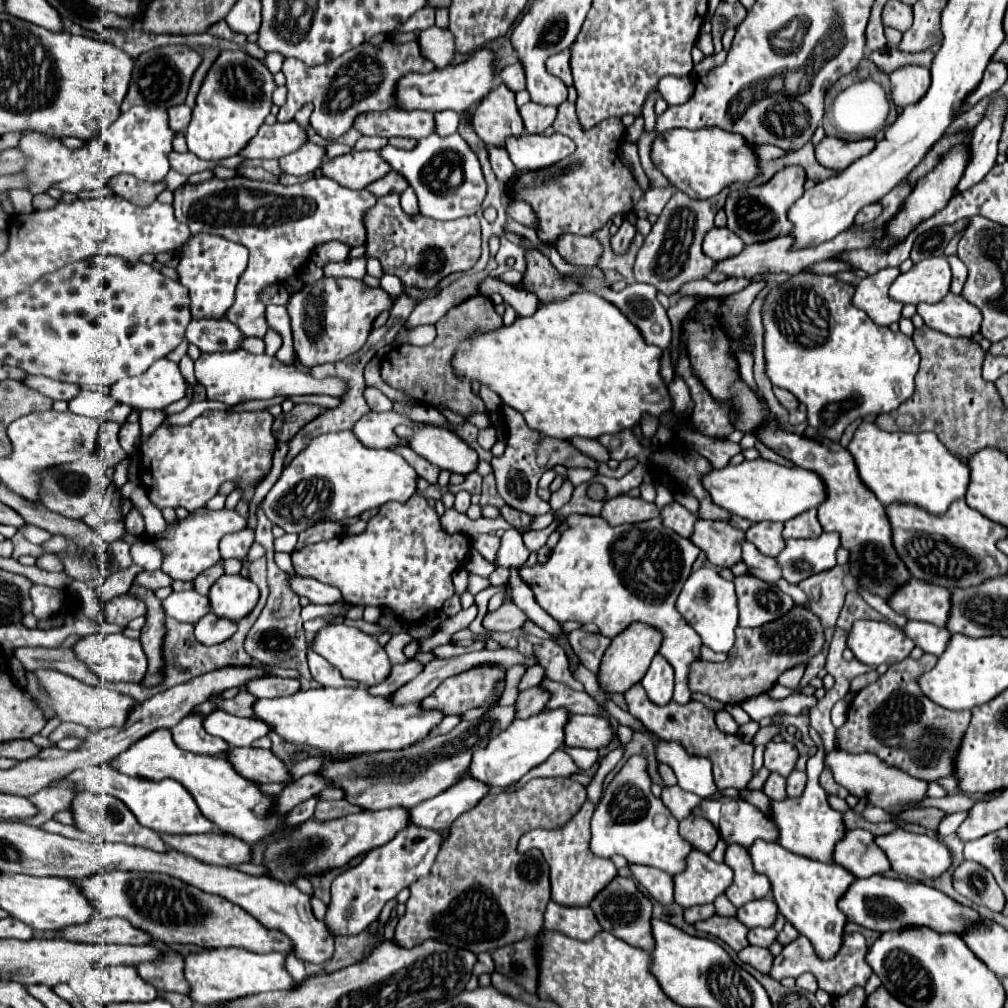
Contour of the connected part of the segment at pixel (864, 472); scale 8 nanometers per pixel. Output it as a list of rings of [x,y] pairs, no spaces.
[[[864,421],[848,445],[862,483],[884,503],[912,503],[940,515],[954,499],[966,495],[970,481],[968,465],[954,457],[934,433],[888,433],[876,423]]]

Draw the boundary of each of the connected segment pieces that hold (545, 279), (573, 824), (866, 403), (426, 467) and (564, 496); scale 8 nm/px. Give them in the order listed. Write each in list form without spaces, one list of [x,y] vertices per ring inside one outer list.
[[[526,251],[528,269],[524,273],[524,287],[526,291],[532,291],[538,295],[542,303],[552,303],[554,299],[566,299],[566,295],[574,295],[582,291],[582,285],[578,279],[592,277],[584,271],[574,271],[570,277],[562,275],[546,255],[540,251]]]
[[[586,801],[582,809],[562,827],[556,829],[534,829],[526,835],[522,835],[518,843],[518,851],[528,849],[540,849],[544,859],[550,865],[550,883],[552,883],[552,901],[560,905],[580,905],[588,907],[590,901],[598,891],[602,891],[616,875],[616,867],[610,859],[602,859],[592,855],[590,851],[590,817],[594,813],[594,803]]]
[[[802,269],[800,273],[792,275],[788,281],[784,283],[778,283],[774,285],[766,299],[764,299],[764,305],[762,305],[762,321],[764,321],[764,357],[766,357],[766,375],[768,379],[772,381],[772,385],[776,387],[782,387],[782,389],[788,389],[790,393],[794,393],[798,397],[800,403],[804,403],[808,407],[808,423],[810,427],[818,429],[818,433],[824,437],[824,439],[830,439],[830,441],[838,441],[840,435],[844,433],[844,429],[856,421],[858,417],[866,417],[870,413],[890,413],[894,409],[898,409],[900,403],[904,403],[912,393],[914,393],[914,375],[918,371],[918,363],[920,363],[920,355],[912,343],[910,337],[902,335],[900,331],[898,333],[892,333],[888,327],[880,327],[880,325],[874,325],[872,319],[868,315],[864,315],[860,309],[856,309],[852,305],[852,297],[854,297],[854,287],[848,285],[848,283],[842,283],[838,281],[834,275],[816,275],[816,273],[810,273],[806,269]]]
[[[396,447],[394,449],[396,453],[400,453],[414,469],[416,469],[416,473],[422,477],[422,479],[426,479],[428,483],[432,483],[432,485],[436,485],[436,481],[438,481],[438,475],[440,475],[440,469],[436,469],[432,463],[428,463],[426,459],[422,459],[420,455],[416,455],[410,447]]]
[[[564,483],[556,493],[550,495],[550,505],[552,505],[552,511],[558,511],[560,507],[564,507],[572,497],[572,483]]]

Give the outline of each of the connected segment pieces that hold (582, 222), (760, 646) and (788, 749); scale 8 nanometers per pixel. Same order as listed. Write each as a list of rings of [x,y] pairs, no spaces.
[[[564,101],[562,107],[558,107],[558,117],[552,127],[554,131],[570,137],[576,143],[576,151],[562,161],[562,167],[516,173],[502,193],[504,197],[530,203],[538,219],[536,235],[546,245],[556,245],[558,237],[564,233],[592,235],[612,215],[632,211],[632,207],[644,195],[634,173],[618,159],[620,139],[624,137],[624,125],[618,117],[610,117],[598,123],[598,127],[586,131],[578,123],[574,105]]]
[[[794,607],[786,617],[756,629],[736,629],[734,649],[724,663],[696,661],[690,669],[690,691],[710,695],[712,699],[728,705],[766,693],[778,677],[798,663],[812,659],[824,645],[824,629],[820,619],[804,607]]]
[[[772,741],[772,743],[766,745],[764,765],[770,771],[788,777],[794,771],[796,761],[798,761],[798,751],[796,751],[796,747],[792,743],[788,743],[788,741],[782,741],[782,743]]]

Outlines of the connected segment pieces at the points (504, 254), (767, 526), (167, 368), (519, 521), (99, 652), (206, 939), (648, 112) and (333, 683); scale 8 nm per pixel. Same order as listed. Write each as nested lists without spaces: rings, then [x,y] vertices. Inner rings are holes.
[[[502,237],[502,243],[500,243],[500,249],[496,253],[496,261],[498,261],[498,267],[502,271],[506,269],[518,269],[518,271],[524,271],[524,253],[518,245],[512,245],[506,237]],[[508,259],[514,259],[514,265],[506,265]]]
[[[754,523],[746,531],[746,539],[756,545],[758,551],[762,551],[766,557],[778,557],[784,539],[782,539],[782,523]]]
[[[160,359],[142,375],[114,383],[112,397],[134,409],[164,409],[186,397],[186,381],[174,361]]]
[[[508,505],[500,507],[500,515],[502,515],[508,523],[512,523],[512,525],[516,525],[516,527],[526,527],[526,525],[530,525],[530,521],[532,521],[530,515],[526,515],[526,513],[522,513],[522,511],[514,511],[514,509],[508,507]]]
[[[96,633],[82,637],[72,647],[76,659],[80,659],[90,671],[94,671],[102,681],[124,681],[124,683],[136,683],[142,681],[146,675],[146,655],[142,651],[140,641],[124,637],[124,635],[110,635],[110,633]]]
[[[102,871],[86,879],[74,881],[82,887],[86,899],[104,917],[124,917],[134,927],[150,933],[154,941],[162,943],[194,943],[200,947],[242,947],[254,953],[282,951],[290,953],[292,945],[280,931],[262,927],[242,907],[220,899],[218,895],[204,893],[192,885],[182,883],[170,875],[142,873],[142,871]]]
[[[652,93],[644,105],[644,131],[652,131],[656,125],[656,113],[654,113],[654,101],[658,93]]]
[[[308,647],[308,665],[312,671],[312,677],[322,685],[322,687],[362,687],[360,683],[354,681],[346,681],[326,659],[322,659],[320,655],[316,655],[310,647]]]

